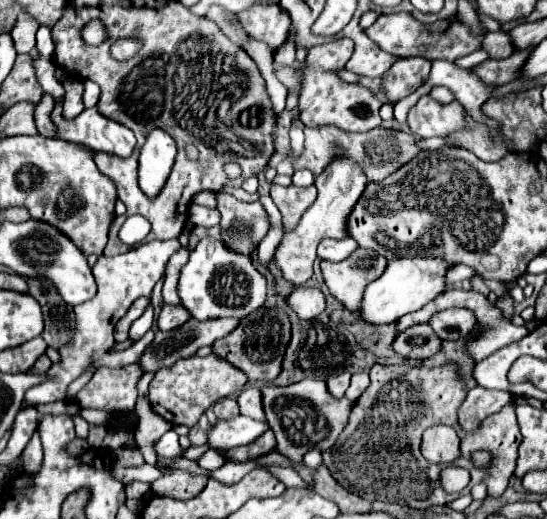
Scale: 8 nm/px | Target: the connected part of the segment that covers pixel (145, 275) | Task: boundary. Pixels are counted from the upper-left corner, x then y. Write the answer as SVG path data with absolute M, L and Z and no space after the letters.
M154 240L154 242L138 244L138 246L130 248L126 254L120 254L120 256L112 256L112 258L100 256L98 258L98 262L92 266L98 292L92 300L88 300L84 304L78 304L74 308L76 324L72 328L70 340L58 348L60 362L50 366L50 370L46 372L46 380L42 384L32 386L24 394L24 400L28 404L64 400L68 396L68 386L76 378L80 378L88 368L92 368L92 372L94 372L96 368L110 366L110 364L126 366L126 364L136 362L140 358L142 350L147 348L154 339L154 332L148 331L134 346L130 346L126 350L114 350L114 342L116 342L114 340L114 326L128 312L128 308L132 306L132 302L138 296L150 296L154 284L164 276L164 266L166 266L168 258L178 248L180 248L178 240L166 240L166 242Z

